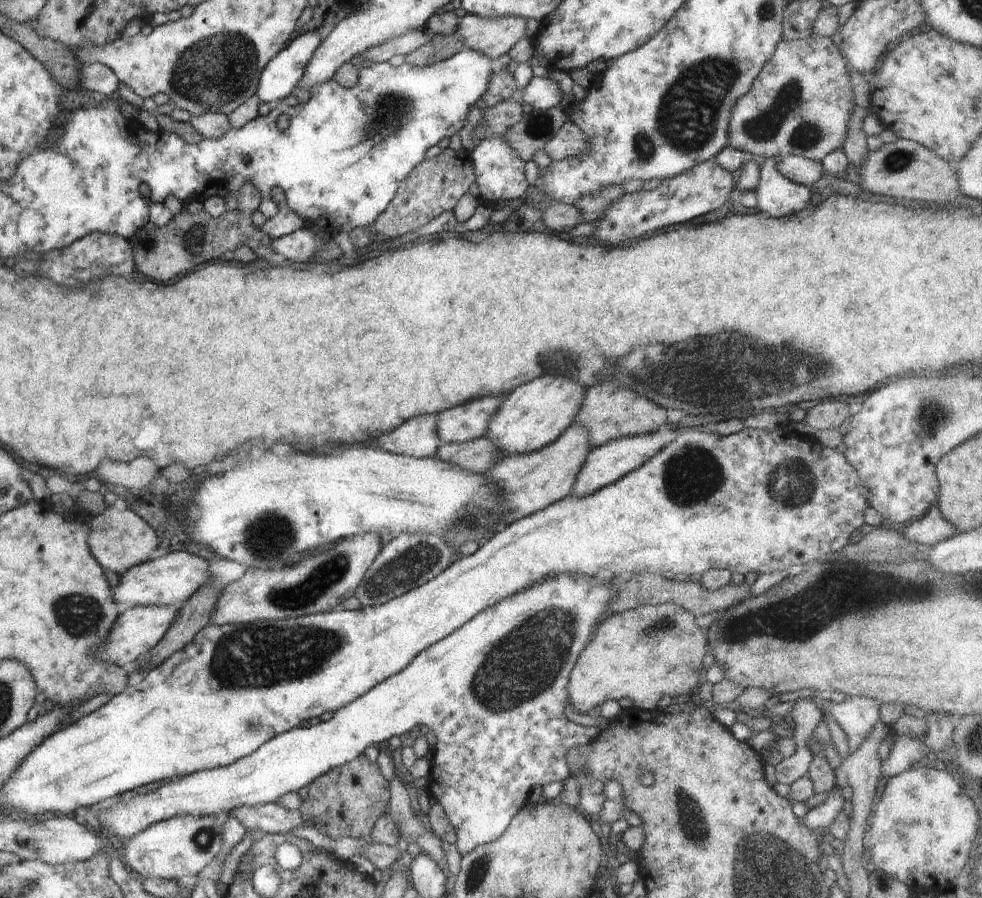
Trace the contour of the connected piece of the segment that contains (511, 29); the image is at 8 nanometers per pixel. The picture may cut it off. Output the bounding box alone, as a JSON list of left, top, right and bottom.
[457,13,527,63]

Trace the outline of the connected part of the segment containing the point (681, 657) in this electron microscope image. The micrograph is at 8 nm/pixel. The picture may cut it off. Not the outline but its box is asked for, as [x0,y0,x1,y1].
[567,603,709,712]

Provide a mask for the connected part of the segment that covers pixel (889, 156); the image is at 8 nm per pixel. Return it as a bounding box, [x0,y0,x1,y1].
[859,139,962,204]

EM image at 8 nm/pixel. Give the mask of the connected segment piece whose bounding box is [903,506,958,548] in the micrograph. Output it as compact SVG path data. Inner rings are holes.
M938 506L930 507L924 516L915 519L906 530L903 531L904 538L910 543L916 542L924 544L927 548L930 545L938 544L943 540L948 540L958 533L952 522L948 522Z

